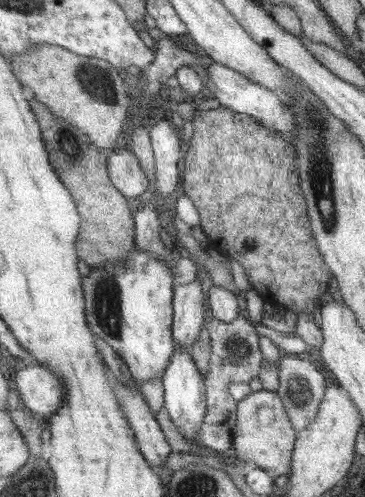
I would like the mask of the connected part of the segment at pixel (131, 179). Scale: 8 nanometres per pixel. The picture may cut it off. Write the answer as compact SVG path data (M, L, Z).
M117 150L109 156L109 172L115 186L129 198L139 198L149 190L149 178L141 170L133 150Z

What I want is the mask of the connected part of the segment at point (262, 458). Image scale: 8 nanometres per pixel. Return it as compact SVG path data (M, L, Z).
M259 390L239 402L239 418L233 430L233 446L239 462L253 462L257 468L271 472L275 478L293 472L293 452L297 446L297 428L285 408L285 400L279 392Z

